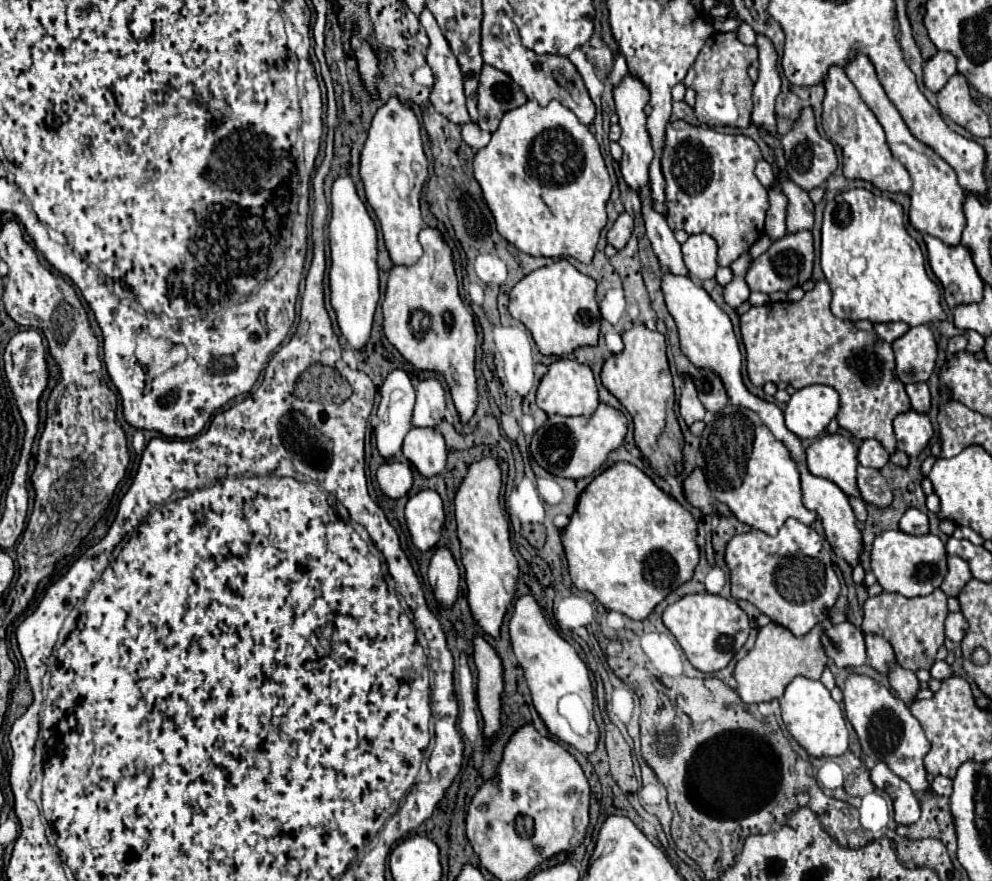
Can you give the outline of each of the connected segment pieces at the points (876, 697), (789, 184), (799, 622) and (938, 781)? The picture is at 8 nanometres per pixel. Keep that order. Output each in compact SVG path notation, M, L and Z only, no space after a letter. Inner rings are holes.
M848 674L844 682L844 704L846 718L854 726L864 754L886 762L890 770L904 782L908 782L916 794L926 790L928 780L924 770L924 756L930 750L930 742L920 722L910 714L908 706L900 698L896 698L886 686L860 674Z
M792 180L780 182L782 194L788 198L786 206L786 226L788 232L800 232L800 230L812 230L814 224L814 204L802 188L798 188Z
M786 520L786 524L780 528L780 532L772 538L760 530L750 530L746 534L736 534L728 544L724 552L724 560L730 572L730 592L732 598L742 598L752 602L762 614L770 616L772 622L788 628L794 636L804 636L812 626L822 622L824 610L832 608L838 592L840 582L834 572L830 554L824 552L822 538L816 534L812 526L806 526L798 520Z
M936 776L932 782L930 782L930 788L940 794L940 796L950 796L952 792L952 780L946 778L946 776Z

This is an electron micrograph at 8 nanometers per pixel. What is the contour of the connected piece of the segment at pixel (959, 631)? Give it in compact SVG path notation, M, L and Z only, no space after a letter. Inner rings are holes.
M950 612L948 618L946 618L946 636L952 640L952 642L962 642L964 634L968 630L968 622L966 618L960 614L960 612Z

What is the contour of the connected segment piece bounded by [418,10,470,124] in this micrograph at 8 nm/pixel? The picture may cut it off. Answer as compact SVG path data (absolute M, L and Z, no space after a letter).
M424 10L420 16L420 24L422 28L426 30L428 34L428 40L430 40L430 46L428 46L428 52L426 52L426 62L428 66L432 68L434 72L434 86L430 90L430 102L434 104L434 108L446 116L450 122L456 122L456 124L466 124L470 118L468 118L468 112L466 112L466 96L464 96L464 86L462 86L462 72L460 72L460 66L458 66L458 60L454 58L446 38L442 36L440 28L438 28L438 22L434 20L432 12L430 10Z

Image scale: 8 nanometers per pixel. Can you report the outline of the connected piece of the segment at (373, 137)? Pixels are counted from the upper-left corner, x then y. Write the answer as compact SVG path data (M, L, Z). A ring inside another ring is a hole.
M396 96L380 106L372 120L360 158L360 178L364 182L366 202L380 222L392 264L416 264L418 256L422 256L422 246L418 242L418 232L424 228L420 216L420 192L428 178L428 160L420 140L418 118Z

